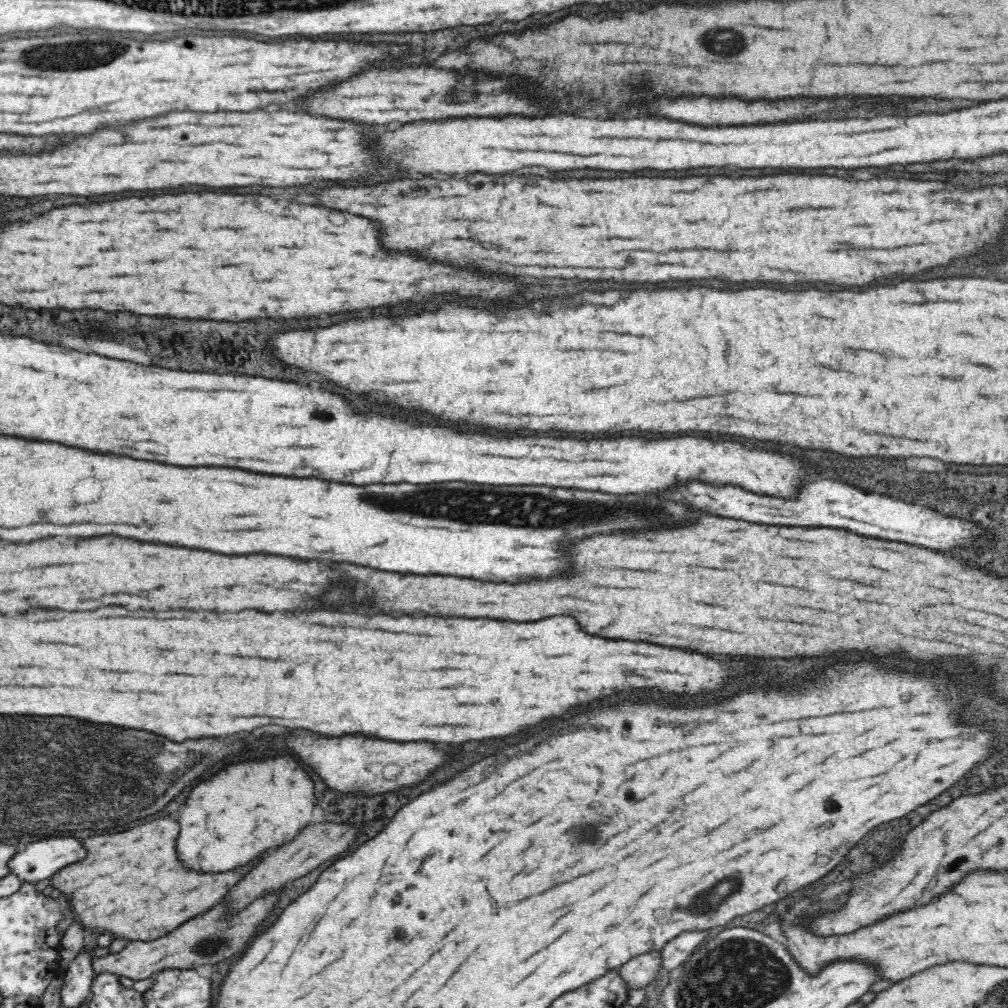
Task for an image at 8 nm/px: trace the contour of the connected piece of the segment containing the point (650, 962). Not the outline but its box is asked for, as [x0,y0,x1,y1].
[618,951,660,990]

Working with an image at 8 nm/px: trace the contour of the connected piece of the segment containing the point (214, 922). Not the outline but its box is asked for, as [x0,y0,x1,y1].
[90,891,280,982]

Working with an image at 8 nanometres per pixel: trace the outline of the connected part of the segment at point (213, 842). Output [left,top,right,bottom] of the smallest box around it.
[176,756,314,872]

